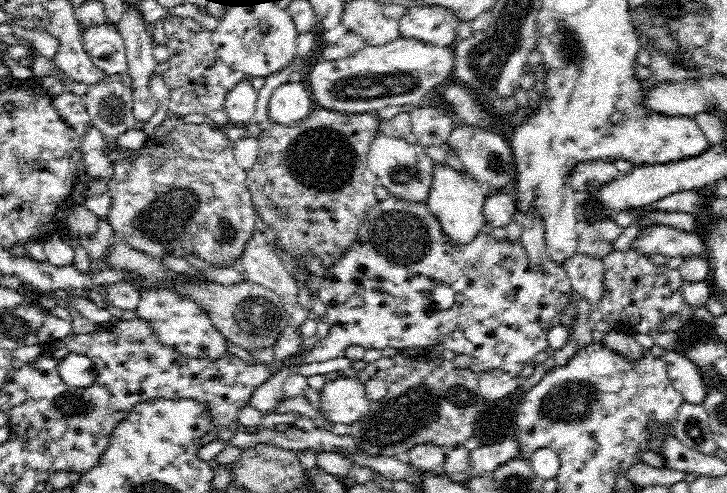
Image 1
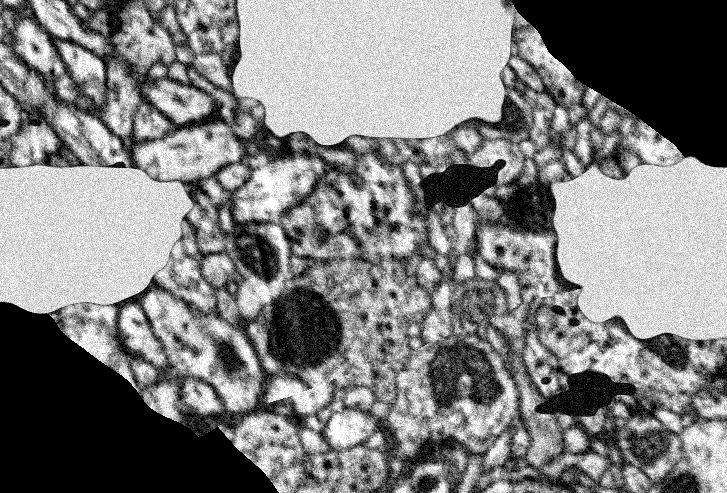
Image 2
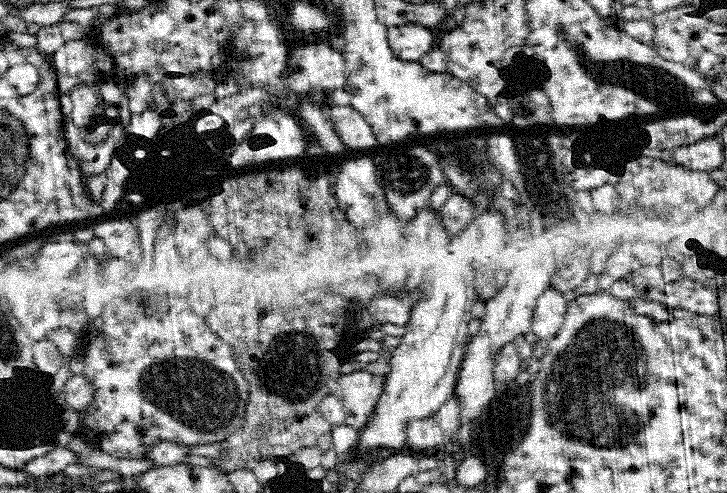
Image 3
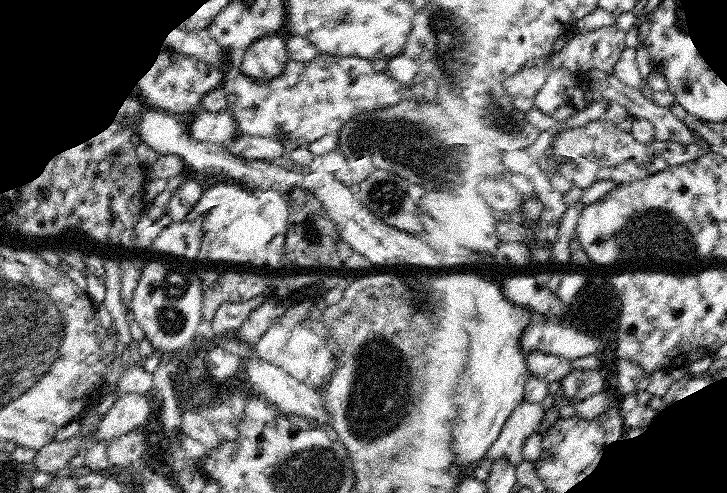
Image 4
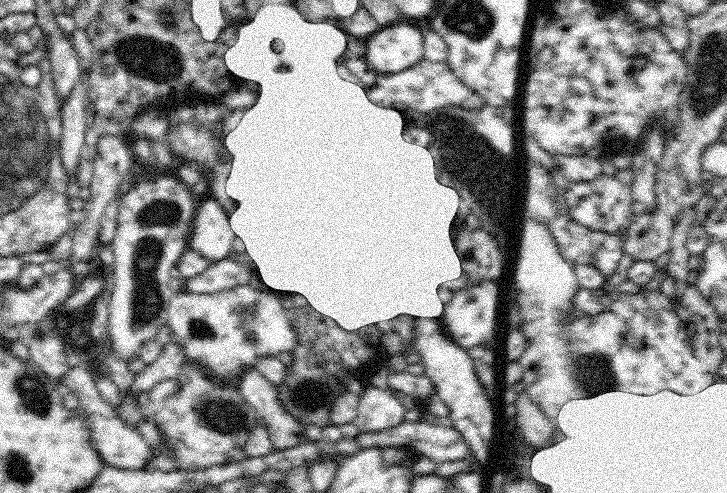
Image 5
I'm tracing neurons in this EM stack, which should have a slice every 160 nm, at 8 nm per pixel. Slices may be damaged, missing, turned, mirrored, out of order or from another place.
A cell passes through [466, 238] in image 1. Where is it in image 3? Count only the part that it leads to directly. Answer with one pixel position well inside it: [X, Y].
[425, 371]

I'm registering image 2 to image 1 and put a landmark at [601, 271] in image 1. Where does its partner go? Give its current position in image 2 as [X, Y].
[212, 50]

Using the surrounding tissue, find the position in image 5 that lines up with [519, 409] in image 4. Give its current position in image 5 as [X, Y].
[418, 489]

